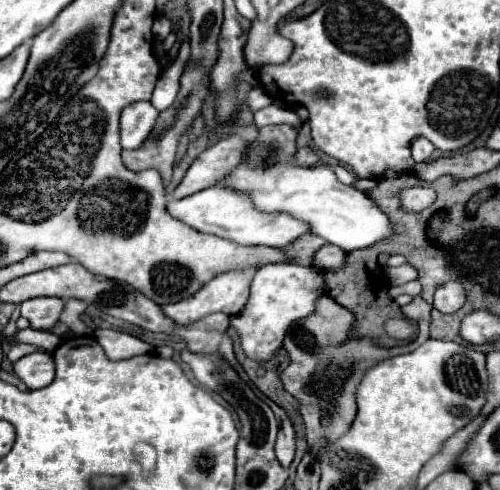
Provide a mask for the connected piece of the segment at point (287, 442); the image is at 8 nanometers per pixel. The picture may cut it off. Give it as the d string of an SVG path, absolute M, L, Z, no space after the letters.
M283 410L279 412L279 420L281 420L281 430L279 430L279 438L275 444L275 454L281 466L287 468L293 462L293 454L295 454L295 430Z

